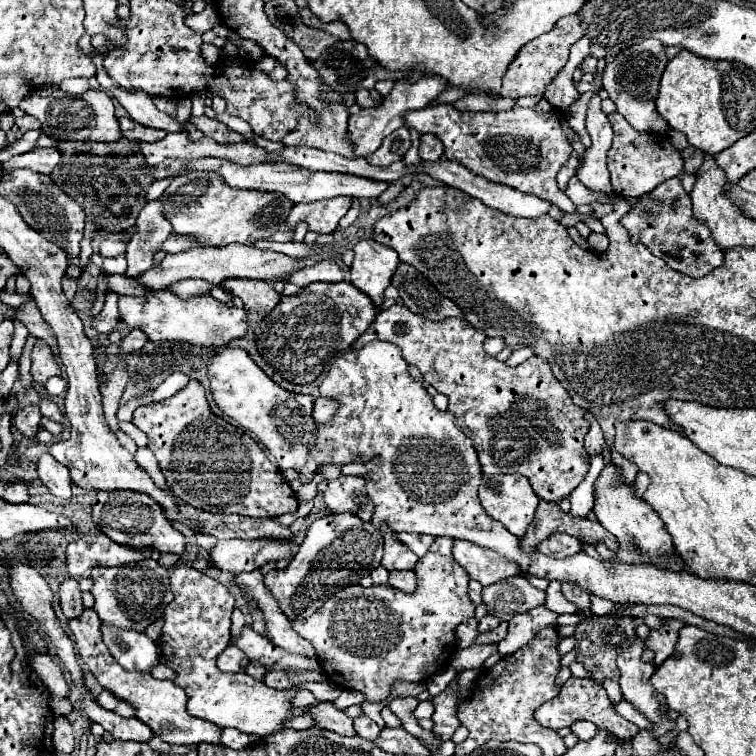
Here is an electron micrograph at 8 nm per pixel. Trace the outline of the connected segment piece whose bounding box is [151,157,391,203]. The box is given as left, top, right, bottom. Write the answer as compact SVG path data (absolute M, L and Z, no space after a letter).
M167 159L159 163L151 173L155 179L163 179L169 175L177 175L181 169L215 169L223 175L225 183L237 189L261 189L261 191L277 191L289 197L293 203L313 203L313 201L323 201L323 199L333 199L339 195L347 197L357 197L357 199L377 199L383 191L389 189L391 183L387 181L377 181L377 179L365 179L357 175L347 175L347 173L325 173L325 171L311 171L303 167L293 167L293 165L283 165L283 163L253 163L253 165L239 165L227 159L199 159L199 161L177 161Z

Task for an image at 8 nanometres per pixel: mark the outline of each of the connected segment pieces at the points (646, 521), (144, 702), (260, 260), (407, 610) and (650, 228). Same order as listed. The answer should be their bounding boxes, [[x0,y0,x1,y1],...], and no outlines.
[[595,461,673,565],[69,609,223,745],[135,243,301,291],[293,553,475,703],[623,177,725,277]]

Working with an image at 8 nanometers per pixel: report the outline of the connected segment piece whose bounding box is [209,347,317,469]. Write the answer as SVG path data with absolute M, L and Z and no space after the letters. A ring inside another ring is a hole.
M225 347L209 363L209 387L221 411L233 417L241 427L255 433L255 437L269 449L279 469L301 469L311 457L311 447L317 437L317 423L313 419L313 397L285 391L249 357L245 349Z

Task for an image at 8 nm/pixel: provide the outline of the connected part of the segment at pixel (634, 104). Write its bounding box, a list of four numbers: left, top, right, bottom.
[603,39,669,133]

